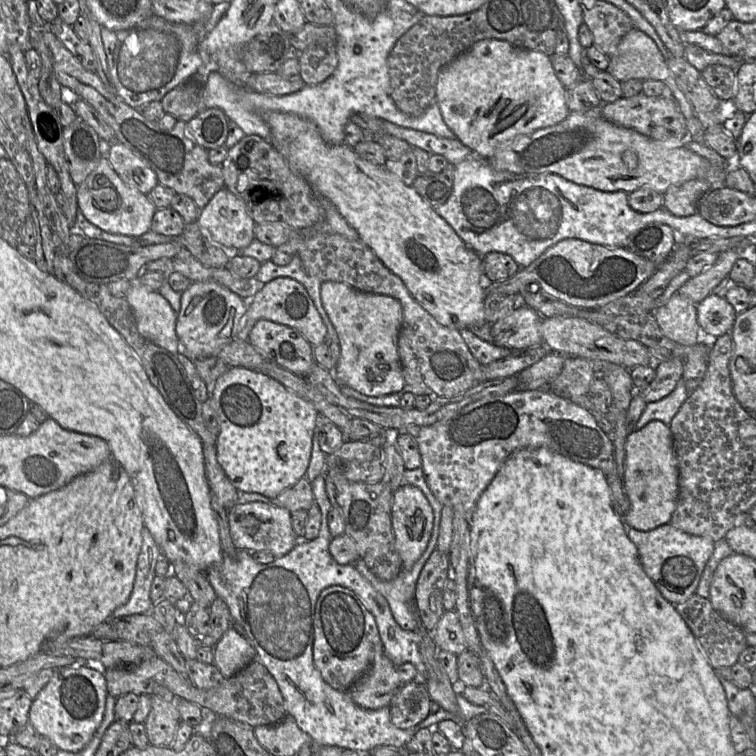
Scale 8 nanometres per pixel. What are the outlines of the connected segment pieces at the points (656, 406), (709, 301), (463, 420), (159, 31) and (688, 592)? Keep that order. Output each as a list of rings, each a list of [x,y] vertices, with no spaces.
[[[682,376],[669,395],[659,401],[646,404],[634,430],[641,429],[652,420],[659,420],[669,425],[689,395]]]
[[[712,292],[697,304],[697,322],[703,331],[713,337],[730,333],[737,313],[724,296]]]
[[[547,388],[514,390],[505,395],[487,396],[472,402],[453,416],[430,426],[409,425],[405,428],[418,443],[424,478],[436,499],[462,513],[470,522],[481,494],[491,483],[503,463],[522,449],[547,448],[573,461],[600,469],[605,475],[614,470],[613,444],[599,427],[592,412]]]
[[[230,2],[213,5],[212,14],[207,20],[193,24],[172,23],[153,14],[130,29],[112,31],[102,27],[101,38],[116,94],[130,107],[143,109],[153,101],[161,101],[169,91],[190,79],[199,79],[200,84],[204,85],[206,64],[198,52],[198,45],[215,28],[229,6]]]
[[[669,523],[648,531],[627,527],[627,535],[638,549],[645,573],[667,601],[678,605],[695,594],[704,568],[715,548],[713,539],[688,534]]]

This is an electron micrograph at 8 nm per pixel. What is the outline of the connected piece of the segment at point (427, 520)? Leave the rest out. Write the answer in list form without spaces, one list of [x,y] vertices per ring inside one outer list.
[[[402,484],[392,495],[391,522],[395,537],[395,546],[401,557],[401,569],[411,570],[427,548],[433,528],[433,510],[416,486]]]

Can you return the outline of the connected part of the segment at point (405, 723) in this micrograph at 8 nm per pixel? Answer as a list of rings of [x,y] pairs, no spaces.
[[[424,679],[404,684],[390,703],[391,721],[405,730],[415,727],[430,715],[431,698]]]

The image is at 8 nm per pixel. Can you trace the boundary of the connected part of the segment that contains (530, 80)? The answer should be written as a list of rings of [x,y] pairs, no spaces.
[[[497,39],[480,40],[445,65],[438,74],[436,100],[446,125],[456,138],[484,159],[490,159],[502,145],[516,137],[556,125],[570,113],[566,88],[555,74],[551,57]]]

